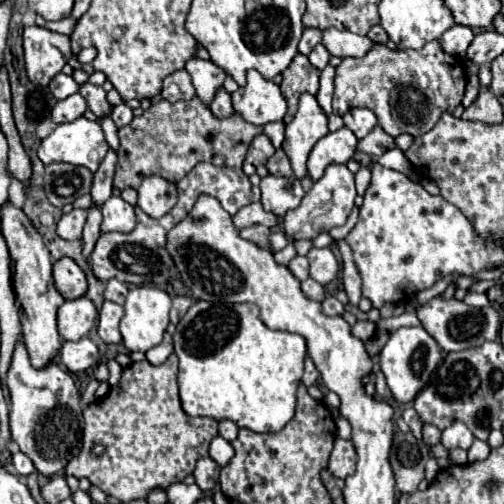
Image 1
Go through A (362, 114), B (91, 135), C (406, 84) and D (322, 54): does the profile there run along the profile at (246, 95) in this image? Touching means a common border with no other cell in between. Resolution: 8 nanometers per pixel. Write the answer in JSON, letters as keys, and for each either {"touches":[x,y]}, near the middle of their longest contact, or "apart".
{"A":"apart","B":"apart","C":"apart","D":"apart"}

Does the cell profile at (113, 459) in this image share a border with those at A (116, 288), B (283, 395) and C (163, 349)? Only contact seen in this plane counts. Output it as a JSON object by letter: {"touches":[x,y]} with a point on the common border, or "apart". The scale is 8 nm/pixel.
{"A":"apart","B":{"touches":[179,396]},"C":{"touches":[160,363]}}

